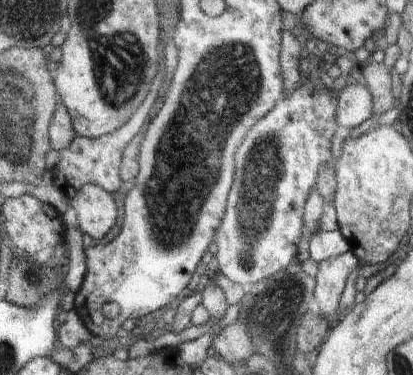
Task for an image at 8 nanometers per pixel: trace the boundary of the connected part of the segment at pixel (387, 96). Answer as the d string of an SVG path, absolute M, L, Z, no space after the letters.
M372 63L364 66L360 74L365 81L373 101L373 116L378 117L394 107L394 96L392 95L392 79L390 69L383 63Z

